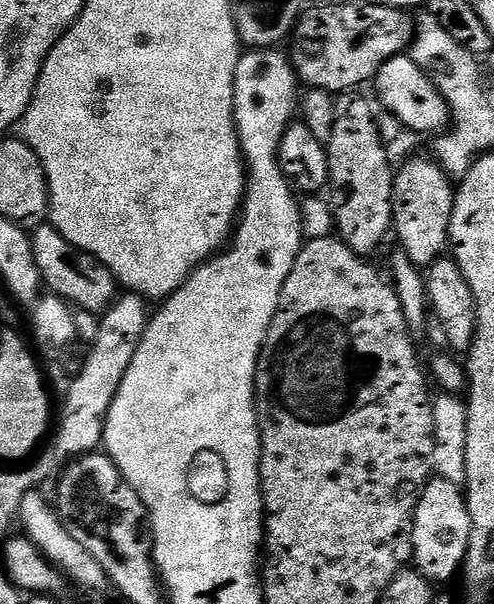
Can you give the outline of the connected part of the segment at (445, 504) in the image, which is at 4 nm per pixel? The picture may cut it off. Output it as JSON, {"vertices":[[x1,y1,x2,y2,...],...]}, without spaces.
{"vertices":[[431,478,414,515,413,562,419,574,437,583,448,580,457,570,459,572,465,562,471,529,471,515,463,490,447,480]]}

